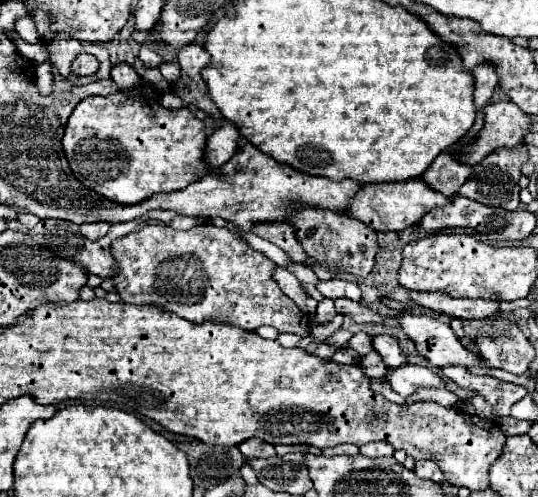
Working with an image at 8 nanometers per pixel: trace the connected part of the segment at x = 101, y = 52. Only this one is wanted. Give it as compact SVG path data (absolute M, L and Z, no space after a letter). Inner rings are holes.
M57 35L57 39L53 43L49 43L47 49L49 49L51 65L57 67L59 75L63 75L71 85L75 85L75 79L79 79L71 73L71 61L79 53L91 53L101 63L99 71L93 77L109 77L109 73L111 73L111 57L109 57L109 51L101 43L81 43L67 35Z

